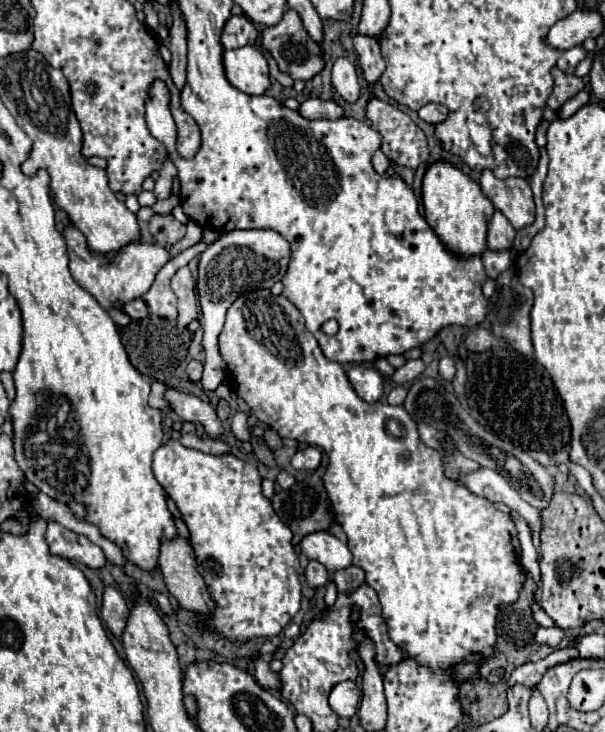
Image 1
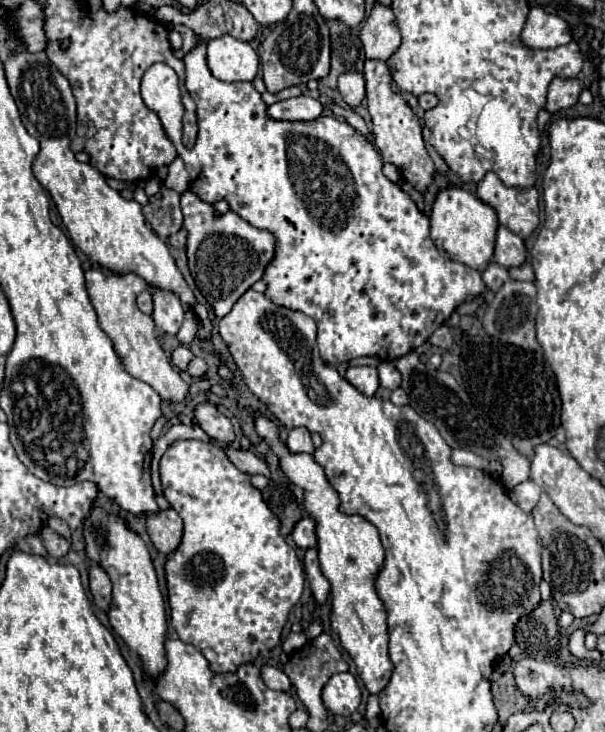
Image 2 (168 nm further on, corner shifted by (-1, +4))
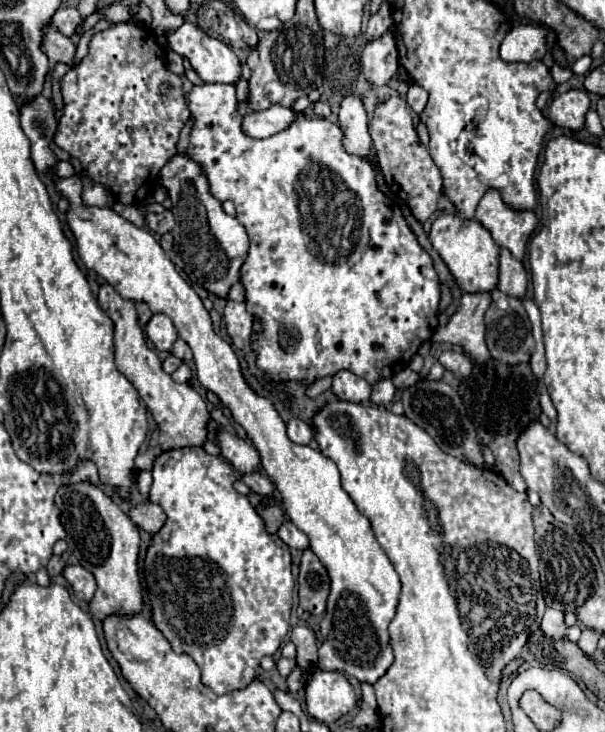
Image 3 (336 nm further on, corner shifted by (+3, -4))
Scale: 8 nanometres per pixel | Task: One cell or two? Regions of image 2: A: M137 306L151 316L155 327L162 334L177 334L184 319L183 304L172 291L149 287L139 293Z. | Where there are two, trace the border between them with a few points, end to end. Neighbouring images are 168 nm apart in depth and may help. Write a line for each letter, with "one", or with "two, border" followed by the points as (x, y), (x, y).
A: two, border (150, 287), (149, 291), (152, 298), (151, 316)

